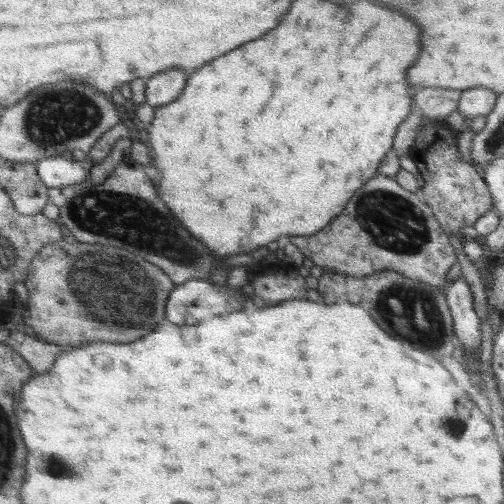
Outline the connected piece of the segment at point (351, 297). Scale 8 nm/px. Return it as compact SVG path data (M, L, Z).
M325 270L317 282L316 291L323 303L336 304L337 300L342 300L362 305L378 324L382 324L382 328L386 328L386 332L390 332L390 336L398 336L398 340L406 340L414 344L414 348L430 352L436 360L450 358L460 346L461 341L452 330L444 288L412 280L394 271L378 271L364 278L354 278L336 270Z

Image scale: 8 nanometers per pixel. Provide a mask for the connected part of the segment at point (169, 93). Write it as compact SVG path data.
M171 68L160 72L152 80L148 80L145 90L145 102L152 108L173 103L188 86L188 70Z

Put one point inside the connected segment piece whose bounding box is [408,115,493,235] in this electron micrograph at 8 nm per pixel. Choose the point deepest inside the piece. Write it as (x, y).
(453, 189)

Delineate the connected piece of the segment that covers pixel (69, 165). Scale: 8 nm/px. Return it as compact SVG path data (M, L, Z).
M63 157L46 158L37 162L37 175L47 188L60 188L85 182L91 168L97 165L93 161L68 161Z

